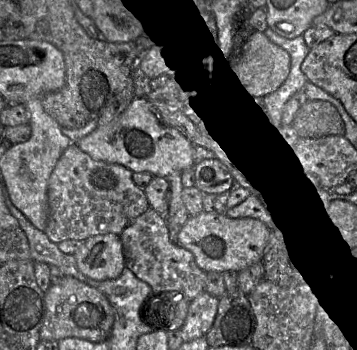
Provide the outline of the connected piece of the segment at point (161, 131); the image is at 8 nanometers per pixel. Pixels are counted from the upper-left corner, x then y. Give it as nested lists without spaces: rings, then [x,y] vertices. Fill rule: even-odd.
[[[135,97],[112,122],[97,127],[76,144],[94,159],[118,163],[133,173],[149,172],[156,177],[166,178],[195,164],[195,146],[180,130],[164,124],[146,97]]]

